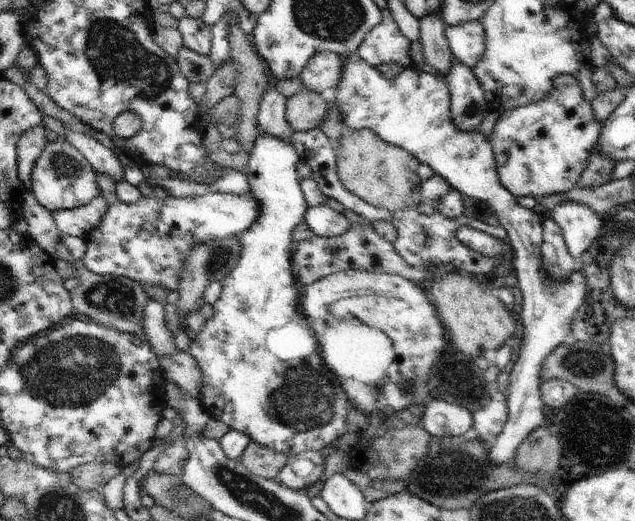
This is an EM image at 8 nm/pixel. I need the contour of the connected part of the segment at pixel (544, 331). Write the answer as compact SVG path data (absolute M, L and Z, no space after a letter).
M354 53L354 55L349 55L344 59L342 79L340 79L340 83L338 83L338 87L335 87L335 90L336 97L334 97L333 103L340 109L342 121L347 126L348 132L364 128L372 129L386 143L406 149L414 157L417 157L420 163L428 165L435 174L444 177L452 188L457 189L464 195L468 195L468 197L488 203L491 213L495 214L499 225L507 231L509 243L514 252L513 267L515 268L515 273L512 277L511 285L515 291L520 291L522 295L521 320L524 325L524 333L518 361L514 364L509 375L508 385L503 387L504 391L508 393L507 422L502 428L502 433L496 437L494 445L488 449L488 459L490 459L492 467L494 465L498 467L498 465L504 465L504 463L513 461L518 447L522 445L524 439L537 427L542 426L542 421L544 421L546 406L542 403L540 387L544 381L540 375L540 369L542 369L542 363L547 361L548 355L554 349L570 341L572 319L574 319L575 313L582 305L584 297L586 297L588 287L586 285L586 277L584 277L584 273L579 267L578 271L574 271L570 275L568 281L554 281L542 269L541 245L543 242L543 227L539 217L541 211L521 206L517 198L500 183L496 169L496 159L489 139L486 139L480 131L466 133L466 131L462 131L454 125L450 111L450 90L443 78L438 77L436 74L424 72L422 68L413 65L412 67L404 68L396 77L389 80L378 69L370 67L367 61L360 59L358 54Z

